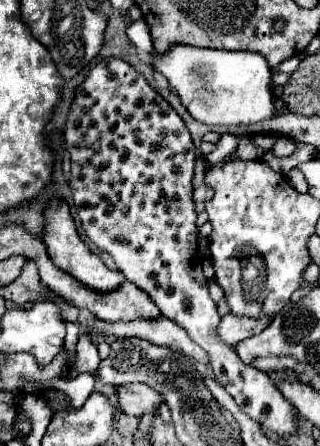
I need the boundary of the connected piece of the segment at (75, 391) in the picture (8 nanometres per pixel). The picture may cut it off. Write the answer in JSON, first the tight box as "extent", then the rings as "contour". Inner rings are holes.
{"extent":[52,372,96,408],"contour":[[[84,372],[76,380],[56,378],[52,382],[52,386],[56,386],[56,390],[66,392],[72,398],[72,406],[74,408],[80,408],[86,402],[86,398],[90,396],[90,392],[94,390],[94,382],[96,382],[96,378],[92,374],[88,374],[88,372]]]}

